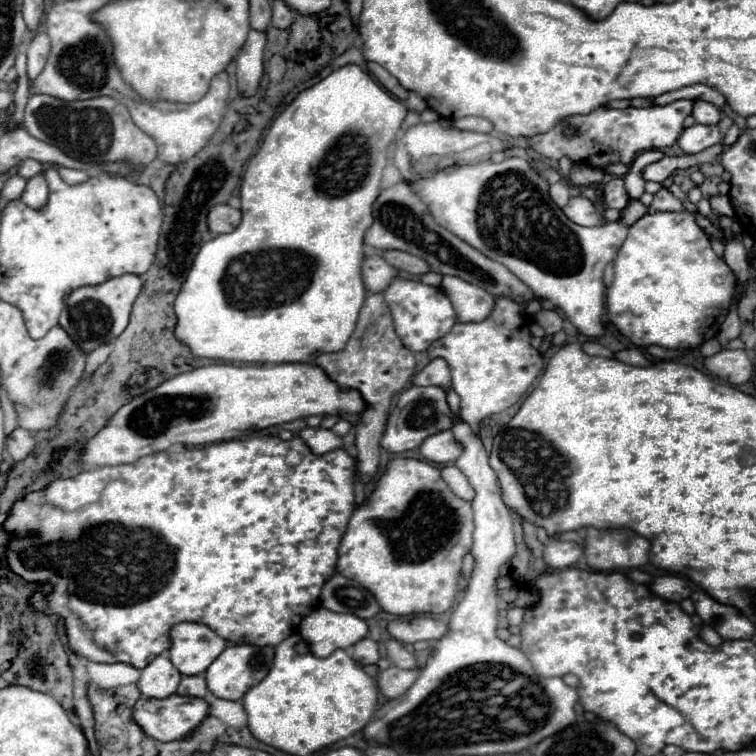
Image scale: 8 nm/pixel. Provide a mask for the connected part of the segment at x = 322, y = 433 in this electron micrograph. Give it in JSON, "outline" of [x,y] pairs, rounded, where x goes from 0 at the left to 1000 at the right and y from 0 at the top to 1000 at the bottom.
{"outline":[[[405,565],[394,573],[394,578],[413,594],[413,599],[418,602],[429,602],[434,597],[442,597],[447,591],[452,591],[452,581],[444,578],[439,570],[434,567],[413,567],[413,565]]]}

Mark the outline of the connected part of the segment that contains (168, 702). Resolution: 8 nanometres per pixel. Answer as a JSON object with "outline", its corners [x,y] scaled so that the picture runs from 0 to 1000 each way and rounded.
{"outline":[[[228,919],[225,925],[196,925],[185,922],[177,933],[177,954],[188,962],[188,967],[209,980],[241,980],[265,962],[265,956],[278,946],[278,933],[270,925],[254,925],[254,922],[235,922]]]}

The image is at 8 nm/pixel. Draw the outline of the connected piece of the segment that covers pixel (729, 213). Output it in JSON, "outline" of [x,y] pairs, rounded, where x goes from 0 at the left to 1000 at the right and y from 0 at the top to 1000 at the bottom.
{"outline":[[[947,258],[947,261],[939,261],[939,271],[942,271],[942,279],[947,284],[960,284],[962,287],[972,287],[972,279],[966,263],[963,261],[955,261],[955,258]]]}

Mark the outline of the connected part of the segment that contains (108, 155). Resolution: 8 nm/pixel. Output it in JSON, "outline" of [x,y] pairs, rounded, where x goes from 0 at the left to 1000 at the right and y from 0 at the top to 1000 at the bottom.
{"outline":[[[40,126],[32,147],[32,168],[42,181],[58,189],[69,189],[71,194],[79,194],[79,200],[85,200],[90,208],[106,210],[108,216],[169,216],[180,224],[188,224],[206,210],[206,187],[188,171],[183,171],[169,144],[148,128],[127,128],[90,136],[66,126]]]}

